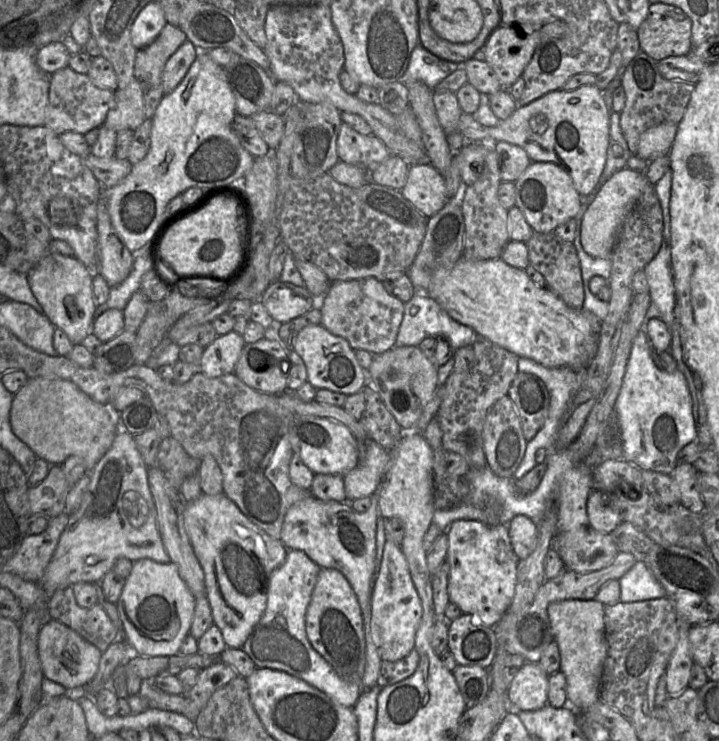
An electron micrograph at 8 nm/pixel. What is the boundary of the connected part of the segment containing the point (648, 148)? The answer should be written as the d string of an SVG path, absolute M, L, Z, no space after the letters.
M672 122L661 123L649 128L640 136L636 155L648 161L668 155L677 130L678 124Z

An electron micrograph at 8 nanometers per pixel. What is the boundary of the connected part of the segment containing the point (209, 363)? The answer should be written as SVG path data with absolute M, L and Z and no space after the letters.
M234 330L217 336L211 344L205 347L199 370L211 378L234 373L245 345L243 336Z

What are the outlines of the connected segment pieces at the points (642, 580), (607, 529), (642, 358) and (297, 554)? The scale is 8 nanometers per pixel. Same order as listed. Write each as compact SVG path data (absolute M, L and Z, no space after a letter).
M637 561L620 579L620 601L636 602L666 597L666 592L643 561Z
M592 490L586 507L589 525L599 532L608 534L622 522L619 514L607 505L609 497L609 492Z
M640 330L633 339L615 412L622 428L622 459L641 470L672 474L680 450L696 440L692 399L685 376L678 369L666 373L657 368L645 330Z
M288 550L284 563L269 577L266 609L242 650L250 656L257 668L286 672L317 688L342 706L353 709L363 691L362 684L341 679L332 666L315 651L306 634L306 611L320 569L305 552Z

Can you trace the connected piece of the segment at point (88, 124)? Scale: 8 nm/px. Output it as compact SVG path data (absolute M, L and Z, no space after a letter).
M65 67L51 74L45 124L57 135L71 131L82 135L99 128L114 104L115 92L97 88L87 74Z

